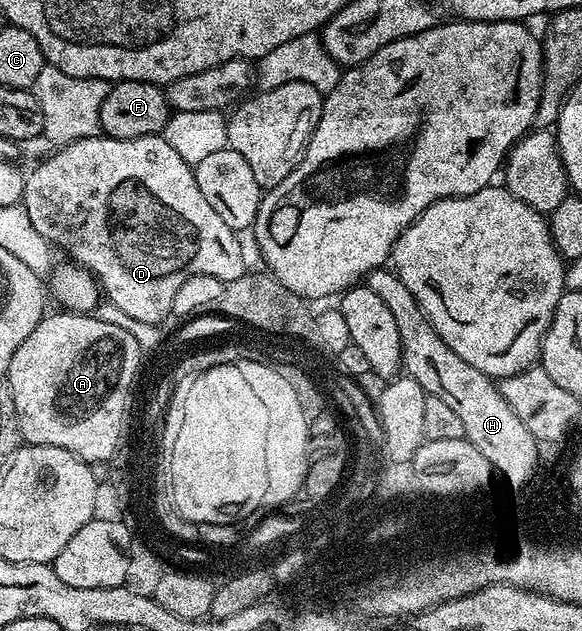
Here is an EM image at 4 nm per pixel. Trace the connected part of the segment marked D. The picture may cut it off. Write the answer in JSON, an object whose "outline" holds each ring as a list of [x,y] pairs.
{"outline":[[[97,135],[90,138],[81,138],[79,141],[68,142],[61,147],[54,149],[55,153],[51,157],[46,157],[34,170],[29,170],[26,173],[26,182],[24,183],[24,195],[22,196],[20,204],[28,211],[28,219],[32,219],[32,227],[36,227],[36,231],[40,231],[40,235],[45,241],[50,242],[55,250],[63,249],[67,253],[69,260],[75,265],[80,265],[87,269],[88,272],[94,274],[95,281],[98,282],[101,292],[104,294],[105,300],[111,305],[120,307],[120,311],[124,311],[128,315],[132,315],[132,319],[140,319],[140,323],[152,323],[157,325],[165,322],[165,317],[168,318],[174,311],[174,300],[176,299],[176,291],[180,291],[180,283],[184,283],[184,279],[188,279],[192,275],[212,275],[216,279],[220,279],[223,283],[239,279],[248,272],[248,265],[246,265],[246,257],[242,254],[242,245],[238,242],[239,234],[228,227],[228,223],[224,223],[224,219],[220,219],[220,215],[216,215],[216,211],[212,211],[212,206],[208,204],[208,199],[204,199],[204,194],[200,191],[200,187],[196,187],[196,179],[194,178],[194,170],[184,159],[180,159],[180,155],[176,155],[176,151],[169,143],[166,142],[165,136],[155,135],[153,137],[137,137],[136,139],[116,139],[115,137],[107,137],[105,135]]]}

